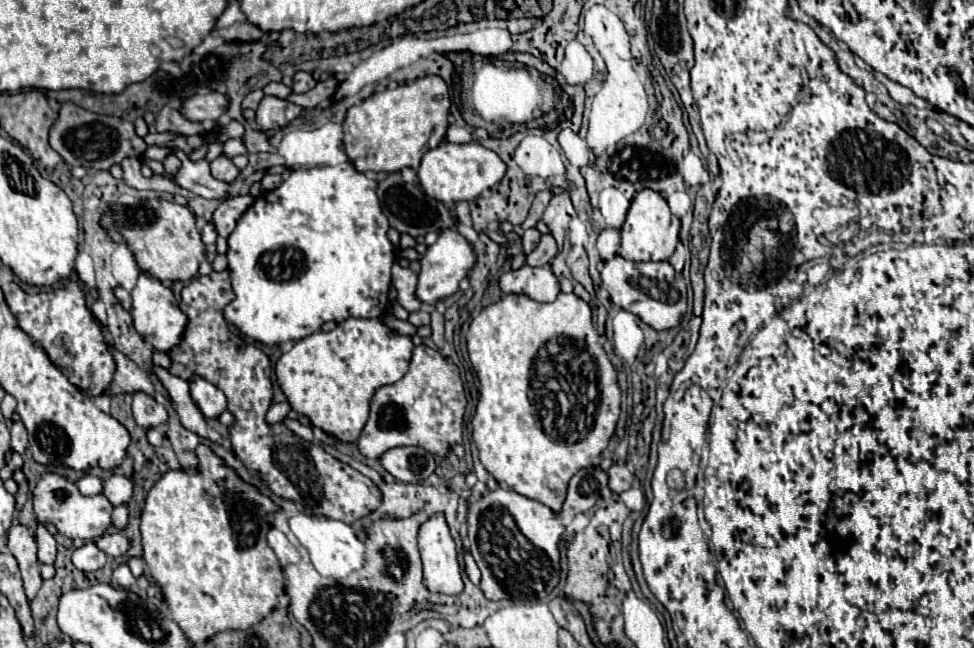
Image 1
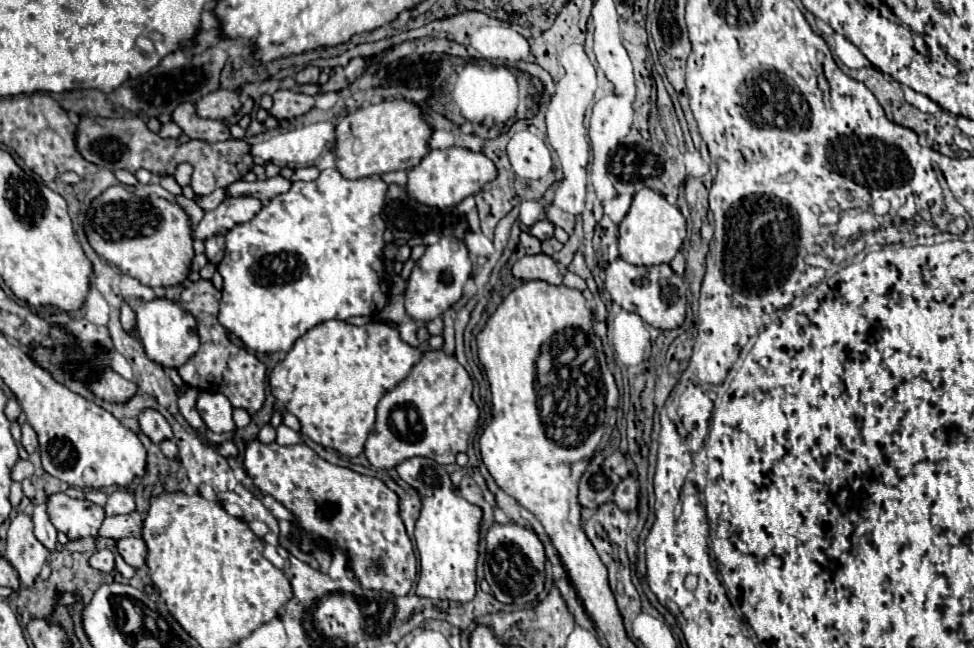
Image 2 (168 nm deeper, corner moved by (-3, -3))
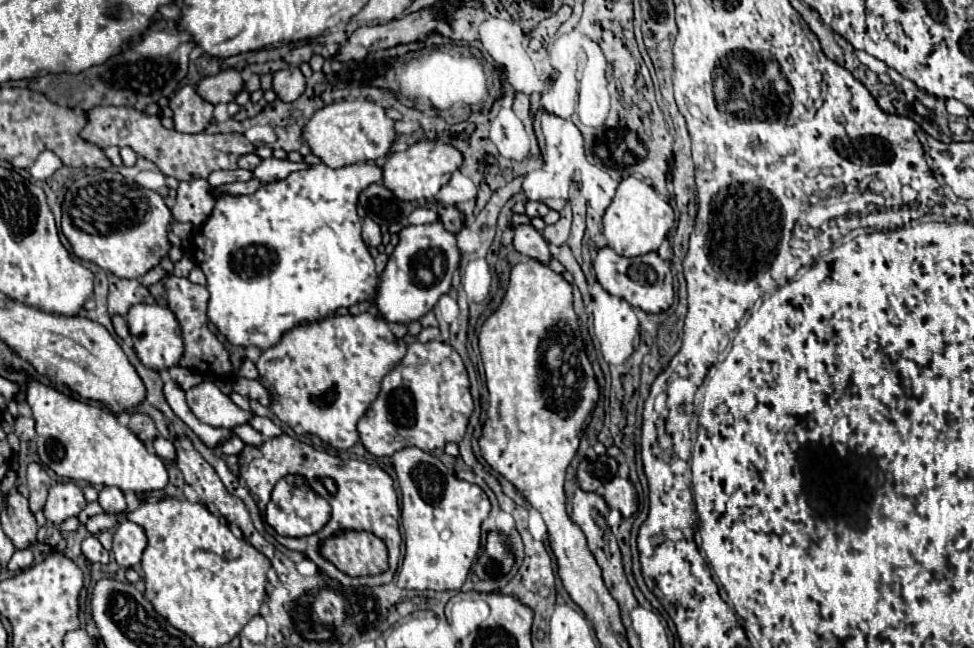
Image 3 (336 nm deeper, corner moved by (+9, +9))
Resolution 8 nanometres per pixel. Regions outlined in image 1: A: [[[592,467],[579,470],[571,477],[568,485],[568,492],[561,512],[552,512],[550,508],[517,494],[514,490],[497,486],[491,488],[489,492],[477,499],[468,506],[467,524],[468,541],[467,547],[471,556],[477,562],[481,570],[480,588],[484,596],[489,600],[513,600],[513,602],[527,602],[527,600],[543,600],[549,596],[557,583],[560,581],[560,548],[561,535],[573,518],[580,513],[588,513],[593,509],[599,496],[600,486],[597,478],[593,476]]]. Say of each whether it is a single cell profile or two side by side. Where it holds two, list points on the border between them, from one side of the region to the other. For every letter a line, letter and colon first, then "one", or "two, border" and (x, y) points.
A: one

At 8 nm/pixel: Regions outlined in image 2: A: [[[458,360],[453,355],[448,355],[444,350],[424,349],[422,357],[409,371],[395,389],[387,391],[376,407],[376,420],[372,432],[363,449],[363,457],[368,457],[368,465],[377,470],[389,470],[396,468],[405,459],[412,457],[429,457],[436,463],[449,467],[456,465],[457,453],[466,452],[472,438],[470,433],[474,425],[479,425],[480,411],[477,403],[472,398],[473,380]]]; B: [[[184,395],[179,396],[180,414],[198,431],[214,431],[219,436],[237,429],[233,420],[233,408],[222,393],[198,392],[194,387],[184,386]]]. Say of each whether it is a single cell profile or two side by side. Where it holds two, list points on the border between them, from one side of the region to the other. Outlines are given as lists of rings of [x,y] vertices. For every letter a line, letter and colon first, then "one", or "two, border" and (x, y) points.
A: one
B: two, border (199, 392), (196, 395), (195, 408), (206, 429)

